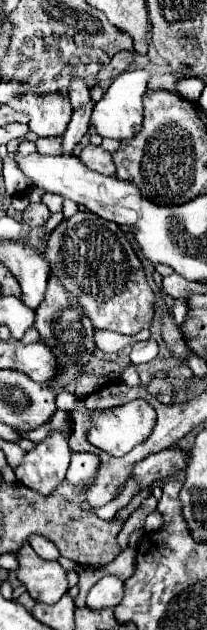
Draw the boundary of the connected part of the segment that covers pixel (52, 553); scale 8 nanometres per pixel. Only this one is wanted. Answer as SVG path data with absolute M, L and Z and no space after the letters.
M32 535L30 545L34 547L34 551L42 557L42 559L60 559L60 551L56 549L56 545L52 541L48 541L42 535Z

